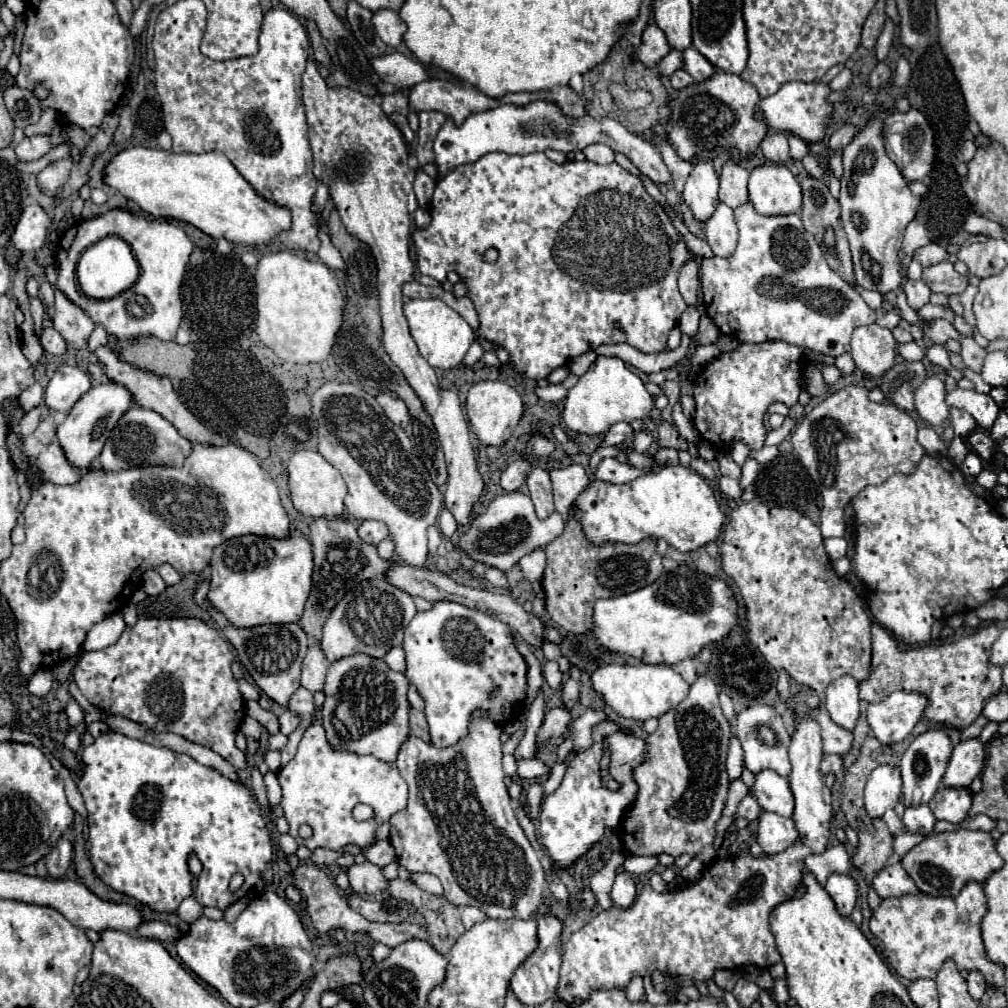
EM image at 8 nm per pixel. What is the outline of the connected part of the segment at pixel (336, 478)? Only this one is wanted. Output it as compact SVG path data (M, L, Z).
M297 451L287 463L289 471L289 489L291 489L291 499L293 505L299 513L309 515L309 517L339 517L345 511L343 499L347 495L347 485L341 477L341 473L327 463L317 451Z

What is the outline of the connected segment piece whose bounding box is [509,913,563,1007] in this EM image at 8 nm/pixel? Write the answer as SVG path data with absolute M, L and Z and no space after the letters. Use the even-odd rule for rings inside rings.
M541 913L539 915L539 947L525 959L523 965L517 967L517 971L511 977L511 985L509 989L513 991L513 995L523 1003L523 1005L541 1005L547 999L555 997L555 989L559 983L559 967L561 967L561 953L563 953L563 945L561 945L561 923L557 921L557 917L553 917L551 913Z

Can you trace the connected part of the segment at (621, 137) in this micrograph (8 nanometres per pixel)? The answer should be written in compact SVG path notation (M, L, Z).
M529 103L529 107L513 107L513 105L499 105L495 109L469 115L461 127L455 127L451 119L443 123L439 129L433 151L435 151L435 163L439 167L439 177L449 173L453 167L473 163L481 155L491 151L503 151L509 155L527 155L535 151L545 149L557 149L563 153L569 151L581 151L585 145L591 143L605 143L613 151L625 153L633 165L647 175L653 183L671 183L671 173L667 171L659 151L649 141L637 137L635 133L627 131L619 121L603 117L603 121L595 121L593 117L581 117L581 119L569 119L563 117L557 107L551 103Z

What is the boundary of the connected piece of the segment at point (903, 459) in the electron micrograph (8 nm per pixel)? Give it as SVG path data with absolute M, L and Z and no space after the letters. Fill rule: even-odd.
M863 383L847 385L825 397L797 425L791 441L821 491L823 537L843 537L843 509L863 487L881 485L897 473L911 475L927 455L917 441L913 415L891 403L873 403Z

